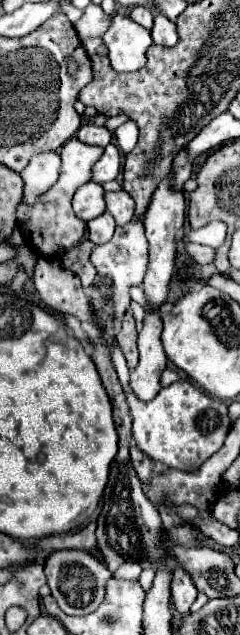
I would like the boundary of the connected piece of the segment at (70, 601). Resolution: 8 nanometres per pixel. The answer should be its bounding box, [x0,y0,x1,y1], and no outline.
[45,551,113,615]

